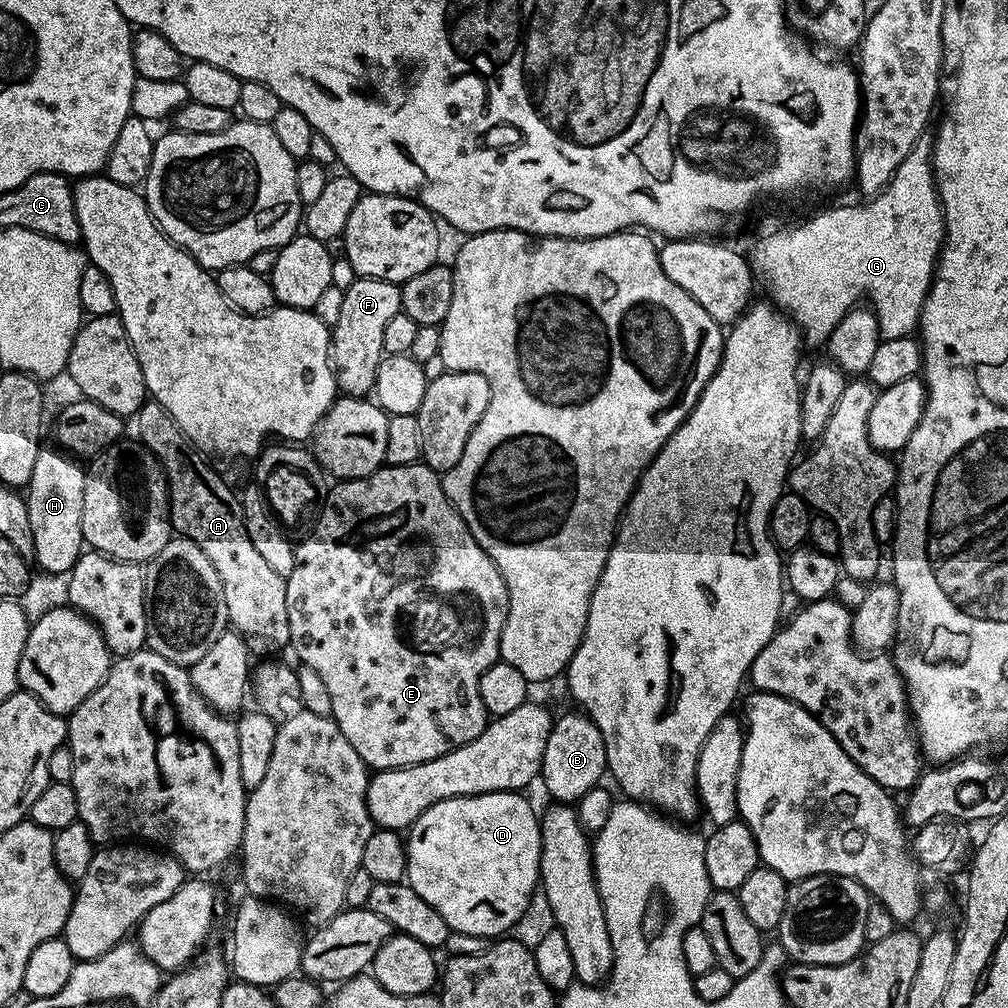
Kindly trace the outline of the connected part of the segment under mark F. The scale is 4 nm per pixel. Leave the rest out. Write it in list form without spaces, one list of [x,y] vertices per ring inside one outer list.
[[[353,279],[353,284],[344,292],[340,300],[340,309],[336,312],[336,325],[330,328],[330,355],[332,357],[332,373],[336,375],[336,387],[341,393],[350,396],[367,397],[376,386],[376,368],[384,355],[382,334],[386,322],[394,318],[394,314],[402,311],[400,306],[400,289],[388,280]]]

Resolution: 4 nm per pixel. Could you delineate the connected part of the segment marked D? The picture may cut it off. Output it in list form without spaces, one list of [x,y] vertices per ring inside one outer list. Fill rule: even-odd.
[[[487,792],[477,796],[455,796],[449,800],[438,802],[430,810],[426,810],[416,820],[415,824],[406,832],[406,851],[408,853],[408,870],[406,883],[408,883],[418,895],[426,898],[442,914],[449,929],[453,933],[461,932],[464,936],[492,936],[488,938],[500,938],[505,935],[507,928],[512,928],[524,916],[528,903],[532,900],[532,891],[537,891],[540,879],[540,822],[538,812],[532,809],[530,801],[520,792]]]

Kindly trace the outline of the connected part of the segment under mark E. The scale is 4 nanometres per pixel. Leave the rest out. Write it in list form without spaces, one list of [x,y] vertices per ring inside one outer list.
[[[417,462],[406,466],[381,466],[368,476],[363,476],[357,480],[340,480],[329,487],[328,496],[325,498],[312,526],[312,533],[301,544],[295,545],[294,570],[290,570],[290,574],[284,582],[286,586],[286,614],[290,614],[290,648],[291,651],[296,651],[297,661],[300,664],[310,666],[310,670],[315,670],[322,677],[322,683],[326,685],[326,690],[330,690],[332,695],[331,717],[342,730],[342,734],[346,734],[346,742],[350,742],[350,746],[354,746],[354,750],[358,750],[358,754],[364,759],[369,769],[379,770],[381,768],[405,768],[411,764],[430,762],[434,758],[442,758],[442,754],[452,752],[455,748],[461,748],[463,744],[468,744],[474,738],[478,738],[482,734],[482,730],[490,723],[490,715],[482,702],[480,679],[482,674],[486,674],[490,670],[492,664],[500,660],[500,635],[508,617],[508,591],[498,566],[494,566],[494,562],[488,557],[486,550],[482,550],[482,546],[478,546],[474,534],[470,534],[466,522],[456,513],[456,507],[449,502],[448,496],[444,492],[441,473],[431,471],[428,465],[423,462]]]

